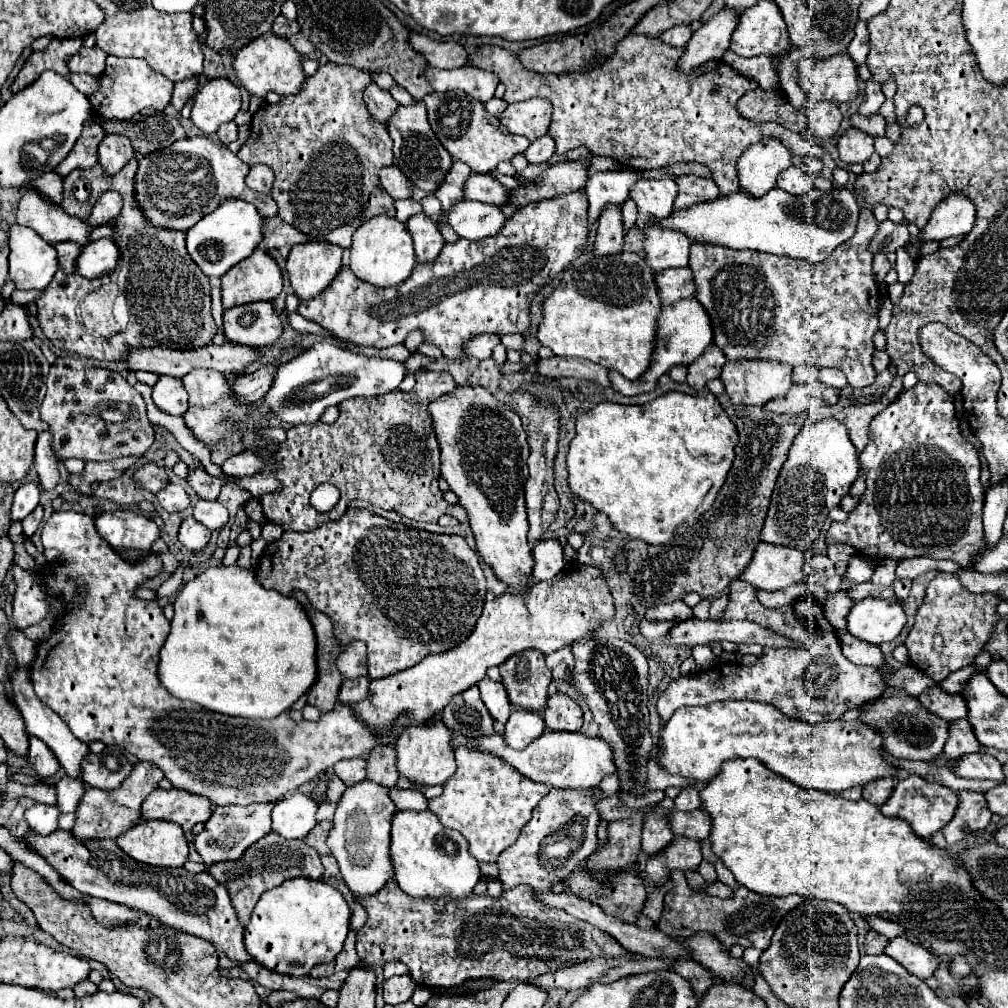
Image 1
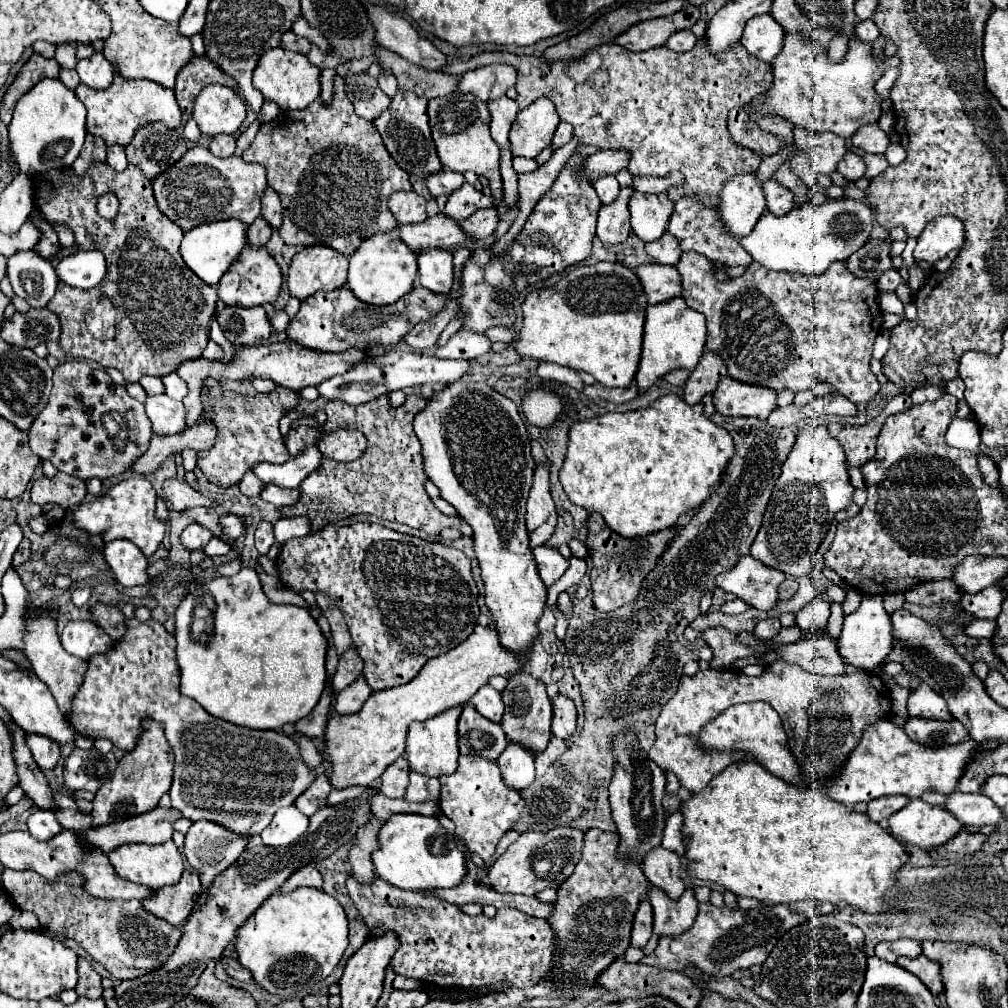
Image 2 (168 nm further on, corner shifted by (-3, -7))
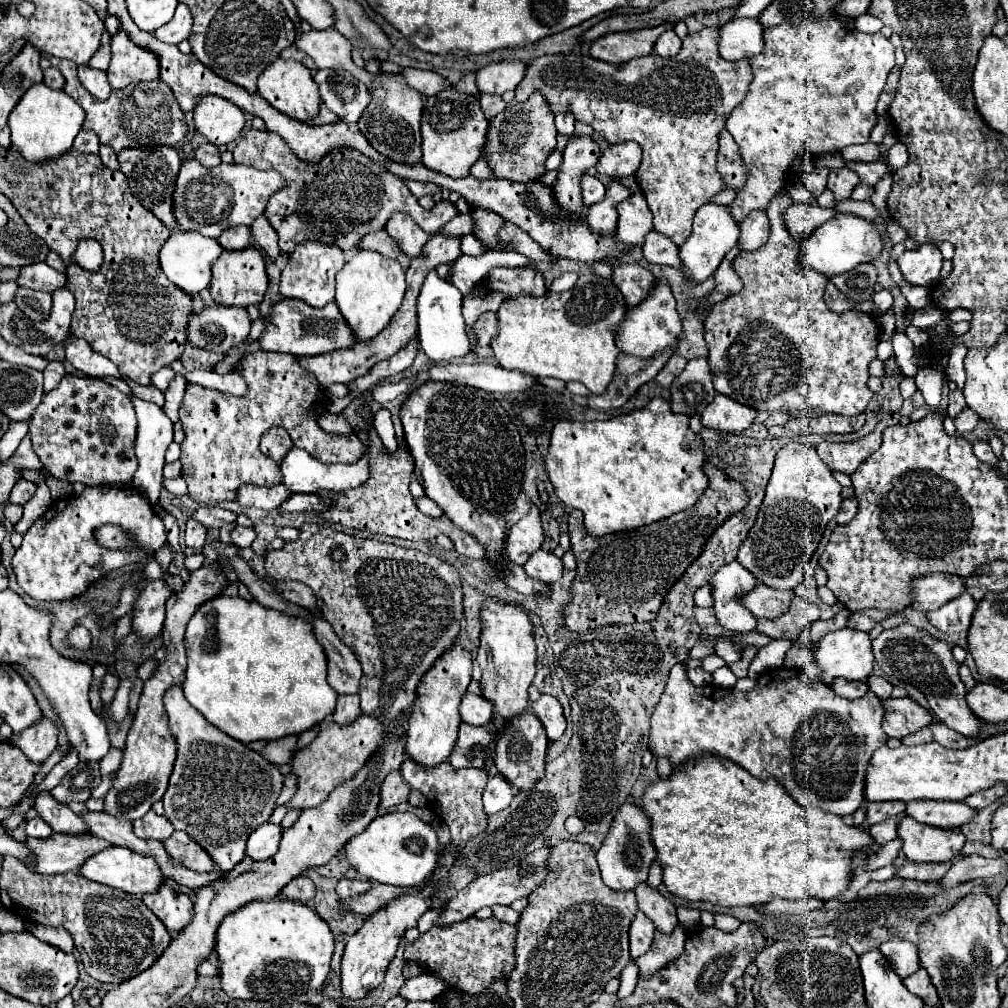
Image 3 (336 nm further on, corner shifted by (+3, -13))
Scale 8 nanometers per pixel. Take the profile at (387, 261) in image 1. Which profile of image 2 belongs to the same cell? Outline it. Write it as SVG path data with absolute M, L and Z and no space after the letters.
M377 233L349 257L347 287L353 295L369 305L393 305L413 289L417 277L417 255L393 233Z

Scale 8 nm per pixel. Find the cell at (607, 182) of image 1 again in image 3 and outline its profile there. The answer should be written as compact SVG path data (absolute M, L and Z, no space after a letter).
M583 175L581 187L583 187L583 201L587 207L599 203L605 197L605 185L593 175Z

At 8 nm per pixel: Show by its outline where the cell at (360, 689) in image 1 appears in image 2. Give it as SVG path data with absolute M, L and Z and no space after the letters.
M359 677L357 681L353 681L349 687L345 687L343 691L337 693L337 703L335 703L335 711L341 713L341 715L351 715L351 713L357 713L361 711L363 703L367 701L367 697L371 695L373 691L367 687L365 679Z

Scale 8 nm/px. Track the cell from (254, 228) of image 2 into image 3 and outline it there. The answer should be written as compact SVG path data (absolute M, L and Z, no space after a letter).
M231 227L227 229L221 237L219 237L219 243L225 247L225 249L245 249L251 241L251 229L249 227Z

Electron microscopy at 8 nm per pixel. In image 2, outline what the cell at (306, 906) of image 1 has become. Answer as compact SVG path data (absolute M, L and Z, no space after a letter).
M311 887L271 895L237 929L235 937L237 961L251 971L257 987L279 997L293 997L327 979L345 949L347 915L343 907L331 895Z

